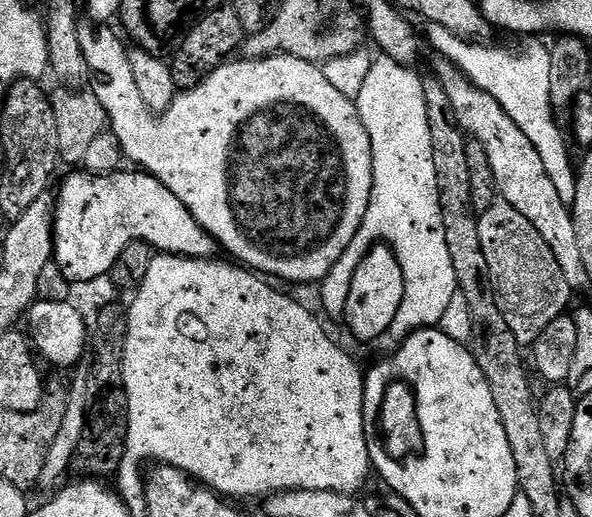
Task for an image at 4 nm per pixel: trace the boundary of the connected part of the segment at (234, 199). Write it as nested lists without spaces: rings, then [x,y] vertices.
[[[97,28],[97,31],[81,31],[81,47],[83,56],[89,65],[89,73],[92,78],[91,92],[103,104],[103,108],[109,117],[108,129],[117,137],[121,145],[122,155],[134,162],[134,167],[140,168],[144,173],[153,175],[159,179],[195,216],[195,220],[204,230],[216,240],[218,247],[225,250],[230,259],[236,260],[240,265],[270,279],[282,278],[285,282],[313,282],[320,283],[335,268],[339,256],[347,252],[347,244],[355,240],[355,232],[363,224],[363,220],[369,211],[371,204],[371,192],[373,191],[373,153],[371,152],[371,140],[367,136],[367,128],[363,128],[363,120],[357,111],[356,101],[343,92],[339,92],[327,81],[324,69],[318,63],[299,60],[290,54],[273,54],[269,58],[256,60],[230,60],[225,65],[211,72],[197,86],[192,86],[187,91],[178,93],[177,99],[171,104],[169,110],[161,114],[154,114],[143,104],[143,96],[133,89],[131,85],[131,64],[129,63],[129,50],[124,46],[109,28]]]

